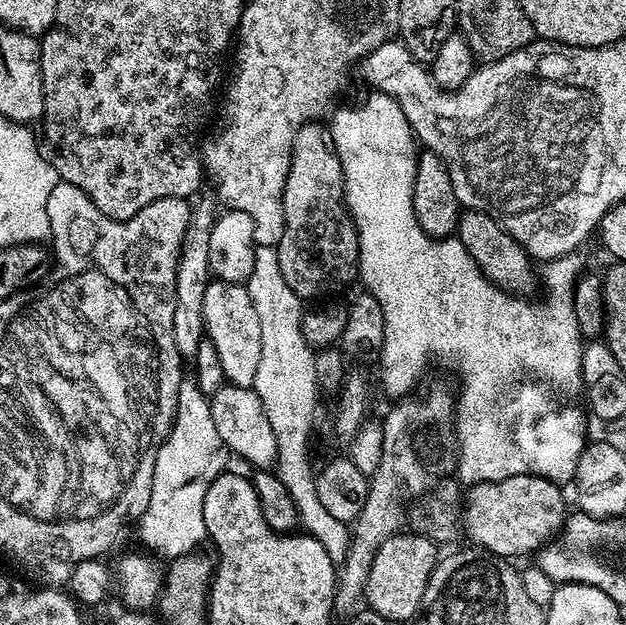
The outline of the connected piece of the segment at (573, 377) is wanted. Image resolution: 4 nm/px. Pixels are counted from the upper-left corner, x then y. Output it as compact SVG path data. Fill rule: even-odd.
M370 93L359 107L339 106L333 112L334 120L328 123L328 130L336 153L340 157L340 165L344 169L344 189L346 190L346 207L358 230L358 279L361 286L380 304L380 313L384 313L384 341L378 363L378 375L382 378L382 387L391 395L391 400L397 401L409 396L414 387L422 379L430 358L436 362L451 367L458 374L462 388L456 391L456 418L454 429L458 432L458 466L456 478L459 484L473 485L476 483L499 483L508 477L517 475L539 475L548 481L559 485L573 484L576 465L580 461L580 453L588 442L586 434L586 417L584 414L584 392L582 390L582 349L584 340L576 325L576 313L572 309L574 286L578 276L583 274L581 254L562 255L559 259L543 262L540 267L540 279L546 282L546 303L530 303L529 298L520 295L509 295L490 282L488 277L478 268L476 261L464 249L464 245L456 237L449 239L432 239L420 229L420 221L416 221L416 213L412 205L412 185L418 168L419 152L416 148L416 136L411 131L400 105L391 95Z

